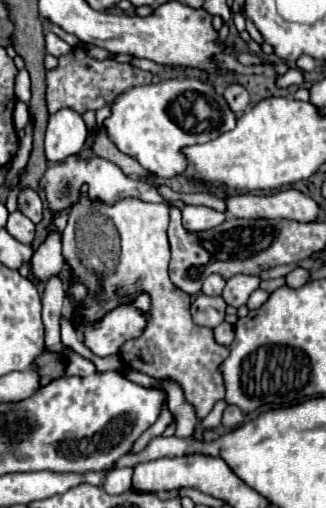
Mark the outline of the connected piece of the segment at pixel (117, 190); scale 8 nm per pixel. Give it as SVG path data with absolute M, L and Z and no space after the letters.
M72 154L72 158L66 158L64 162L54 162L46 166L44 176L40 178L40 190L46 196L46 204L50 210L50 220L46 224L46 232L54 232L54 218L62 212L62 210L70 210L76 202L80 202L82 198L82 186L88 186L88 200L92 202L102 202L102 204L116 204L124 198L132 197L142 200L142 202L164 202L162 196L158 194L158 190L142 180L134 180L122 174L122 170L100 158L100 156L92 156L92 158L80 158L78 154Z

